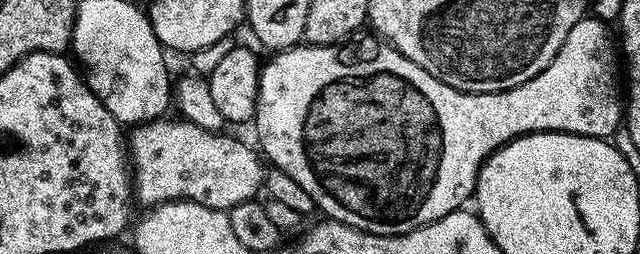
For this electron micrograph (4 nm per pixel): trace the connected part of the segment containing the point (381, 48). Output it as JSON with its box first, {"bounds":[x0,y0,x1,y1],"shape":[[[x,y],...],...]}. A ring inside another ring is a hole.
{"bounds":[255,16,623,236],"shape":[[[586,16],[567,32],[567,40],[563,40],[563,48],[555,56],[555,60],[539,76],[531,76],[523,84],[519,84],[510,90],[504,90],[498,94],[462,94],[460,90],[443,84],[431,72],[419,68],[407,56],[400,54],[397,49],[380,37],[361,38],[346,41],[336,46],[311,46],[298,44],[290,50],[278,50],[261,68],[259,80],[259,92],[257,93],[257,113],[255,115],[255,127],[257,126],[257,138],[261,141],[259,150],[266,159],[273,161],[272,165],[278,170],[287,172],[307,196],[311,196],[314,207],[322,210],[326,219],[342,222],[356,230],[362,230],[365,234],[382,234],[383,236],[395,236],[406,234],[420,226],[431,224],[451,212],[462,209],[465,202],[474,197],[477,189],[477,173],[485,159],[493,151],[512,142],[514,138],[521,138],[525,134],[582,134],[588,138],[612,139],[618,129],[623,126],[623,86],[617,83],[617,62],[619,66],[619,54],[615,49],[615,38],[609,35],[609,30],[604,21],[596,16]]]}

